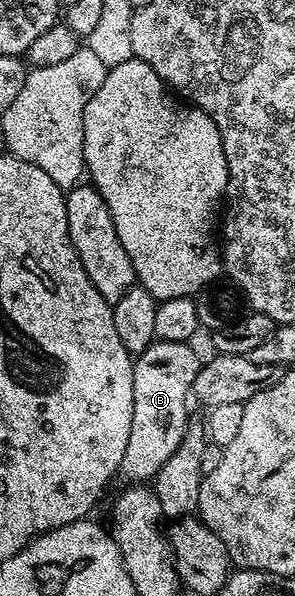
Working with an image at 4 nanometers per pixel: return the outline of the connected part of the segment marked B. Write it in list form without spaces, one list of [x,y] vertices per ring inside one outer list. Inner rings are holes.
[[[153,340],[147,351],[136,354],[133,363],[133,414],[131,436],[127,438],[127,451],[119,470],[129,483],[149,483],[157,472],[175,455],[179,443],[183,443],[185,429],[191,420],[189,401],[193,392],[195,375],[203,364],[197,358],[194,346],[188,341]]]

